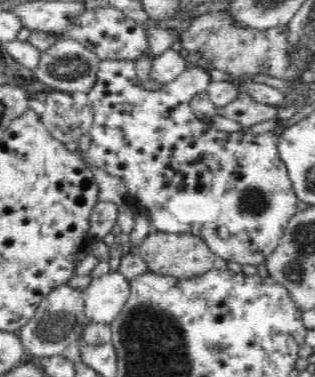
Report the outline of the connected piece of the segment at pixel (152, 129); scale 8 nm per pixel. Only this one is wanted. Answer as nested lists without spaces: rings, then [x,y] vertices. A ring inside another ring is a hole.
[[[102,60],[99,63],[99,71],[97,71],[97,79],[95,79],[93,89],[87,93],[87,105],[93,111],[94,123],[90,131],[77,140],[79,142],[78,153],[80,153],[81,160],[87,167],[95,166],[95,168],[99,168],[103,172],[107,172],[107,174],[119,176],[123,180],[128,190],[129,202],[146,210],[150,215],[153,231],[201,236],[203,242],[207,244],[207,247],[215,256],[219,256],[227,262],[233,261],[233,263],[241,263],[241,265],[258,266],[263,261],[266,261],[267,257],[273,254],[273,251],[277,250],[285,228],[290,219],[297,213],[299,200],[294,192],[295,189],[289,178],[287,167],[283,164],[278,151],[281,135],[285,133],[287,128],[284,128],[279,121],[277,121],[277,127],[273,131],[269,131],[264,135],[253,135],[250,131],[245,134],[239,132],[228,133],[227,131],[218,131],[216,128],[211,128],[209,123],[197,118],[190,107],[191,99],[197,93],[206,92],[211,82],[211,76],[209,76],[207,69],[192,67],[188,68],[187,71],[183,71],[171,83],[163,84],[159,91],[149,91],[143,87],[139,78],[137,78],[137,74],[135,74],[135,60]]]

